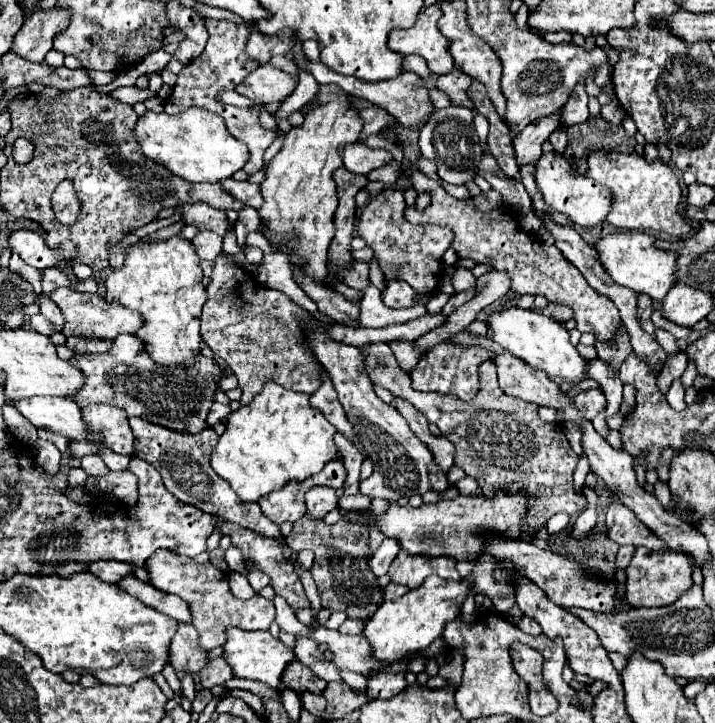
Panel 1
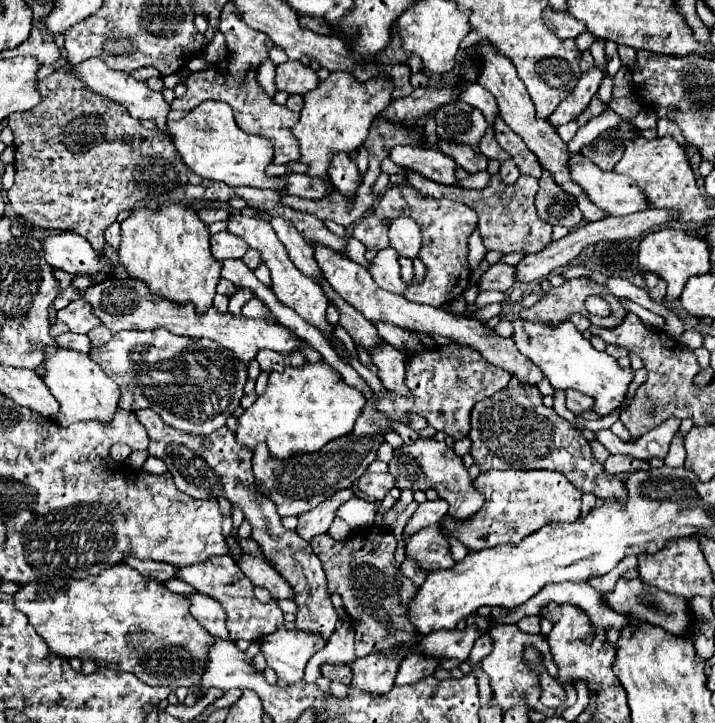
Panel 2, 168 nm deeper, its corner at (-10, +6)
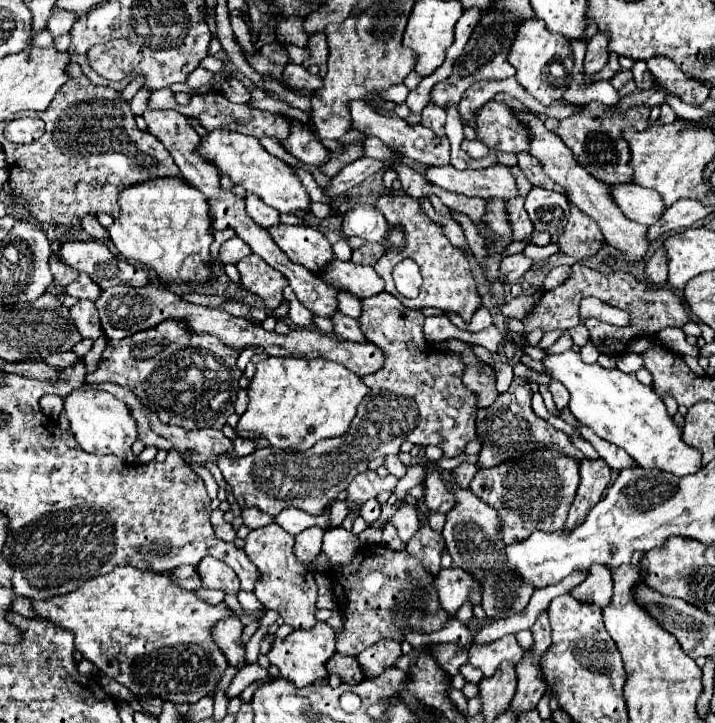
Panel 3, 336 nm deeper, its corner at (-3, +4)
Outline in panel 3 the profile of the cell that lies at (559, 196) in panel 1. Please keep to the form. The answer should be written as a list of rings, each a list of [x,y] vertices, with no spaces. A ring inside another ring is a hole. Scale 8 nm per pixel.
[[[629,184],[629,186],[611,186],[611,194],[627,218],[645,226],[657,222],[665,212],[665,204],[655,190]]]

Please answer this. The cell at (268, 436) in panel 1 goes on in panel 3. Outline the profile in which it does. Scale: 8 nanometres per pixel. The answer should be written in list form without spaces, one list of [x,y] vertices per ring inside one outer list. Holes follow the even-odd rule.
[[[267,358],[257,362],[257,374],[251,380],[247,390],[249,406],[247,412],[239,420],[239,430],[251,430],[261,434],[271,442],[273,448],[291,448],[291,450],[307,450],[315,442],[323,438],[341,436],[349,430],[351,420],[357,414],[357,406],[369,394],[369,388],[363,380],[337,362],[329,362],[323,358],[303,360],[303,358]]]

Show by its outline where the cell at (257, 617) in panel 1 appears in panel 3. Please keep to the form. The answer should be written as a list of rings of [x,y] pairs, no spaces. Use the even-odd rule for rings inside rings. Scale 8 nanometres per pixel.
[[[203,558],[197,568],[205,582],[205,588],[221,588],[225,594],[239,592],[239,578],[225,562],[217,558]]]

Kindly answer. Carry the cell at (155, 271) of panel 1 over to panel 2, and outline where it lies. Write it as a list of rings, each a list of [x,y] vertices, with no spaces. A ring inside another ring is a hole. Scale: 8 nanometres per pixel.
[[[182,204],[160,206],[158,210],[134,210],[122,224],[122,244],[120,244],[120,264],[126,268],[128,276],[142,280],[152,294],[172,300],[180,306],[192,304],[196,314],[204,314],[212,308],[212,298],[216,294],[220,278],[220,262],[210,254],[210,234],[208,226],[196,216],[194,210]]]

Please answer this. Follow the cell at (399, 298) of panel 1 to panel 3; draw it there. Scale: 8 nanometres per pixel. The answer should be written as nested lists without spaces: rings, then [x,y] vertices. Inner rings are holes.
[[[331,262],[329,270],[323,270],[319,278],[327,284],[341,286],[341,290],[347,290],[355,294],[357,298],[369,298],[373,294],[383,292],[385,284],[381,276],[373,270],[373,266],[357,266],[353,262]]]

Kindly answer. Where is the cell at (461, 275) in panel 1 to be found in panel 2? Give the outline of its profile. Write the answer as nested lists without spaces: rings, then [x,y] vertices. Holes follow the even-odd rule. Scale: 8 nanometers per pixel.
[[[478,230],[470,236],[470,254],[468,254],[468,264],[470,264],[470,270],[478,270],[480,268],[480,262],[484,260],[484,254],[486,254],[486,248],[480,240],[480,234]]]

